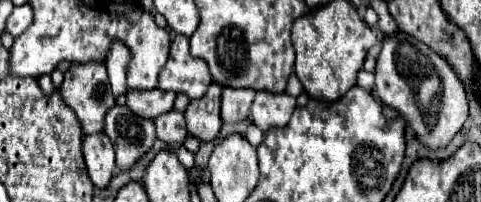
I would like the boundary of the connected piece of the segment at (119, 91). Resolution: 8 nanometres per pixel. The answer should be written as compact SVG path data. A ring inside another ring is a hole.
M114 44L110 50L110 56L106 58L106 68L108 68L108 78L112 86L114 98L126 94L126 60L130 58L130 52L122 48L122 44Z

